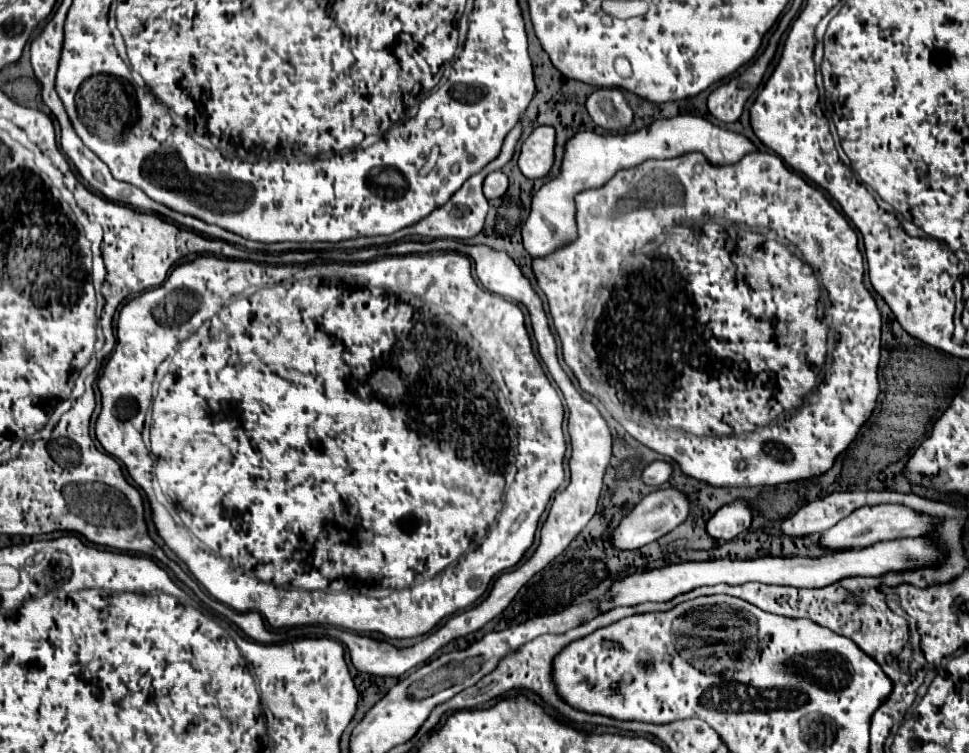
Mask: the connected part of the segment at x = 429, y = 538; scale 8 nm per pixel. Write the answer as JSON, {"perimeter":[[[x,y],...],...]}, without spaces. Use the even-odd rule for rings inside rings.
{"perimeter":[[[435,252],[431,254],[408,254],[403,256],[385,256],[368,262],[360,263],[340,263],[340,262],[312,262],[307,264],[286,264],[271,265],[261,264],[253,261],[239,261],[239,259],[231,259],[225,257],[215,257],[215,255],[199,255],[193,261],[181,263],[177,265],[171,275],[167,277],[167,281],[161,287],[149,289],[145,293],[141,293],[139,297],[131,299],[119,313],[119,321],[117,321],[117,345],[113,349],[113,353],[109,355],[105,367],[103,367],[103,375],[97,381],[97,387],[101,391],[101,413],[97,419],[97,427],[95,427],[95,435],[99,439],[99,443],[103,445],[103,449],[119,459],[129,477],[135,481],[135,485],[147,495],[149,499],[149,507],[151,507],[151,517],[157,529],[157,535],[165,541],[165,545],[189,567],[189,571],[195,575],[195,579],[223,605],[239,611],[239,613],[247,613],[247,611],[257,611],[265,617],[265,621],[273,627],[273,629],[281,629],[281,627],[301,627],[301,625],[331,625],[331,627],[339,627],[339,629],[347,629],[347,631],[355,631],[355,633],[381,633],[387,639],[413,639],[419,635],[429,633],[443,617],[453,615],[469,605],[473,605],[489,587],[489,583],[493,581],[495,575],[507,571],[509,567],[515,567],[525,551],[533,545],[535,539],[535,531],[537,531],[537,523],[551,499],[551,495],[561,487],[563,479],[565,479],[565,471],[563,471],[563,459],[565,459],[565,435],[563,435],[563,405],[561,399],[557,397],[555,389],[551,387],[549,379],[545,377],[541,363],[537,361],[533,347],[531,347],[531,339],[529,333],[525,329],[525,317],[521,313],[521,309],[503,299],[497,297],[489,291],[479,289],[479,285],[473,281],[471,277],[471,261],[465,255],[457,255],[453,252]],[[167,359],[169,359],[169,371],[165,373],[165,377],[161,379],[157,397],[153,401],[151,407],[151,395],[149,395],[149,387],[153,387],[153,375],[157,371],[157,367]],[[147,411],[151,411],[151,419],[153,419],[153,427],[151,427],[151,449],[145,449],[141,431],[143,431],[143,419],[147,415]],[[153,477],[157,479],[157,485],[161,485],[161,491],[165,495],[165,499],[169,501],[169,505],[173,507],[173,517],[165,507],[159,507],[157,497],[155,497],[155,487],[153,487]],[[473,491],[477,495],[479,491],[479,501],[475,503],[473,499]]]}

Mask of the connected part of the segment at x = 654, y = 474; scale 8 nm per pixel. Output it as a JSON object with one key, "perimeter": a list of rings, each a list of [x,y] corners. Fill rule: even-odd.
{"perimeter":[[[655,461],[651,465],[647,465],[641,473],[641,479],[645,485],[663,485],[667,483],[671,477],[671,465],[665,461]]]}

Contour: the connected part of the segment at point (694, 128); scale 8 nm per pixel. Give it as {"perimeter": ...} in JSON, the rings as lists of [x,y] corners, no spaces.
{"perimeter":[[[675,115],[669,119],[657,119],[649,127],[633,133],[599,135],[593,131],[579,131],[565,143],[565,153],[561,161],[561,171],[557,177],[547,181],[531,201],[531,213],[521,227],[523,247],[531,257],[543,257],[559,249],[563,243],[571,241],[575,233],[575,203],[573,197],[583,189],[597,189],[605,185],[619,169],[639,165],[647,159],[669,159],[683,153],[699,151],[713,165],[737,163],[747,153],[755,151],[755,145],[733,131],[721,129],[707,119],[695,115]]]}

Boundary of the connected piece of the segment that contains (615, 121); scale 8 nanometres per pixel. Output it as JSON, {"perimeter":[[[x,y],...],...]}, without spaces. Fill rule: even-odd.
{"perimeter":[[[597,89],[597,91],[593,91],[587,97],[585,107],[587,107],[591,119],[599,127],[603,127],[605,131],[625,129],[633,121],[633,111],[627,105],[627,101],[619,89]]]}

